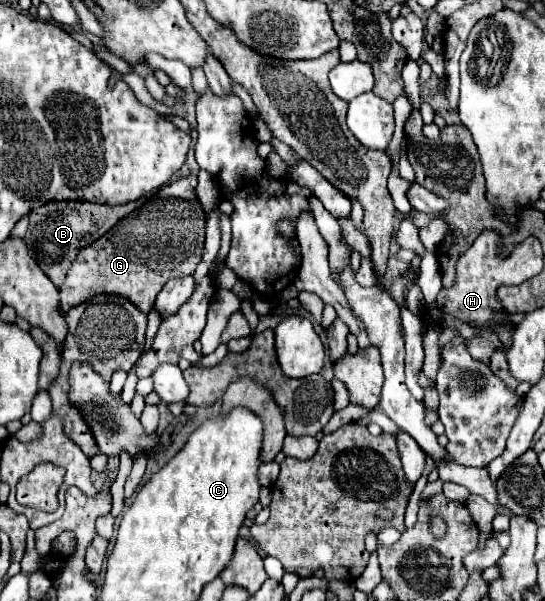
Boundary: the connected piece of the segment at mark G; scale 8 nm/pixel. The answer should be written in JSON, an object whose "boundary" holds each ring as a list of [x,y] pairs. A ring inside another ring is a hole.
{"boundary":[[[197,176],[179,178],[161,186],[153,198],[113,226],[109,234],[79,250],[59,288],[63,312],[105,292],[125,300],[129,298],[131,304],[147,314],[167,280],[191,276],[201,262],[205,246],[205,212],[195,188]]]}

